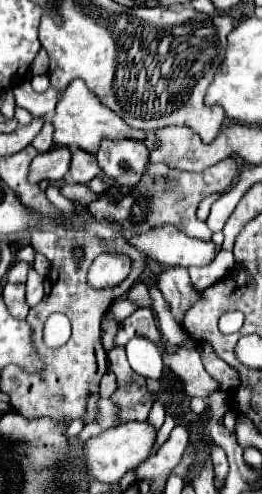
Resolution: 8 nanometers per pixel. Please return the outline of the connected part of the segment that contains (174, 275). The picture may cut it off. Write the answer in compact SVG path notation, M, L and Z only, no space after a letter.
M180 266L164 270L164 274L158 278L158 288L164 294L174 320L182 328L182 320L184 320L186 310L190 310L190 306L194 306L198 302L202 292L194 290L188 270L180 268Z

